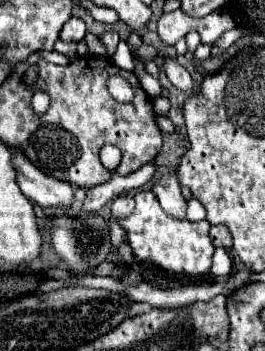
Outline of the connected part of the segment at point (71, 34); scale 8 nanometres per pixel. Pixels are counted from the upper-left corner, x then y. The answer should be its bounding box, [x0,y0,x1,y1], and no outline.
[61,18,85,42]

